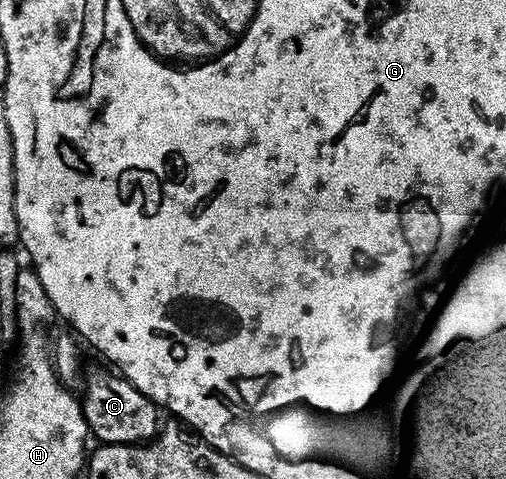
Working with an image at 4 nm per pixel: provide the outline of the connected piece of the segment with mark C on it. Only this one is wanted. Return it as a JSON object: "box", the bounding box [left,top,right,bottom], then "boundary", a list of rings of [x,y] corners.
{"box":[80,370,159,443],"boundary":[[[113,370],[90,371],[86,375],[86,384],[80,393],[82,412],[91,436],[104,443],[140,443],[149,440],[159,430],[159,408],[144,393],[140,393],[127,379]]]}

